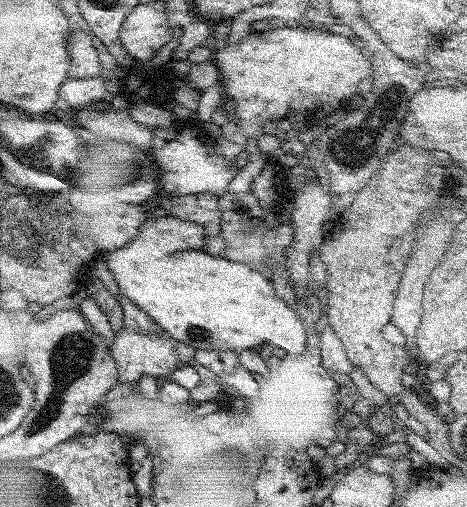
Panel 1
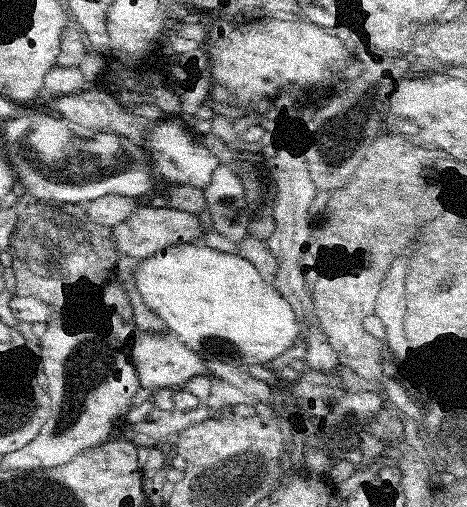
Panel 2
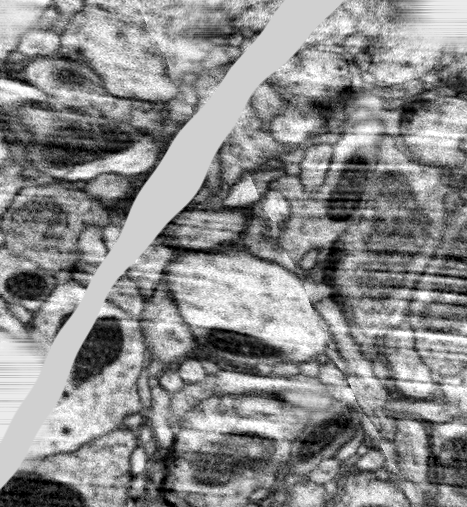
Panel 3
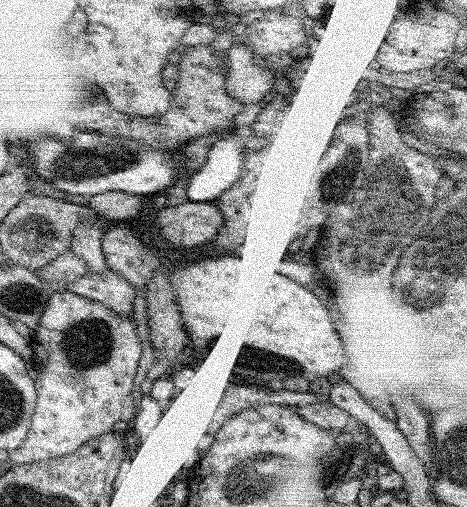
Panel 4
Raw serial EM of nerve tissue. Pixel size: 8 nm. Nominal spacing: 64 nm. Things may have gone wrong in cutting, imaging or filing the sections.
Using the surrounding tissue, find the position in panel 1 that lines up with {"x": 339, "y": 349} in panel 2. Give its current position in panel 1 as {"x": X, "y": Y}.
{"x": 354, "y": 359}

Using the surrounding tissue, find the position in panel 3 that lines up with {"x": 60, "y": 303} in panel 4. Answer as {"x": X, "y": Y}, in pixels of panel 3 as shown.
{"x": 65, "y": 291}

